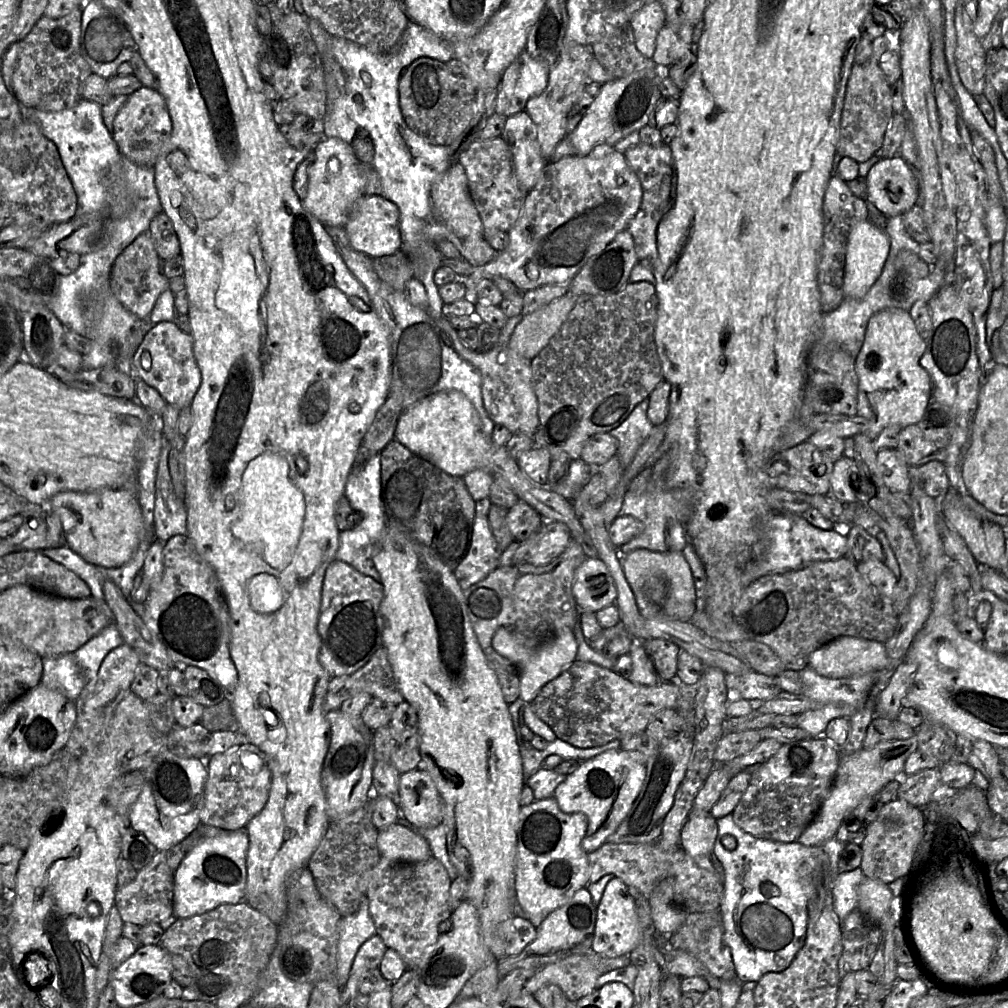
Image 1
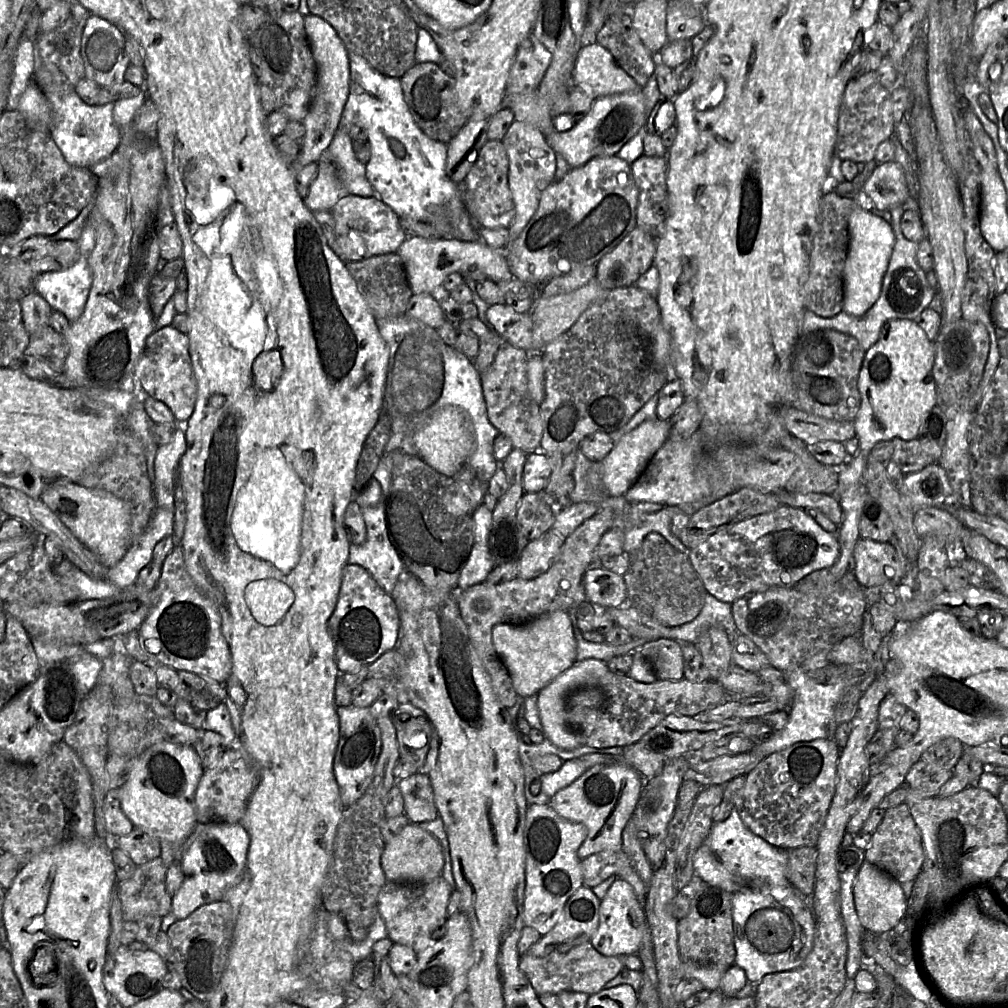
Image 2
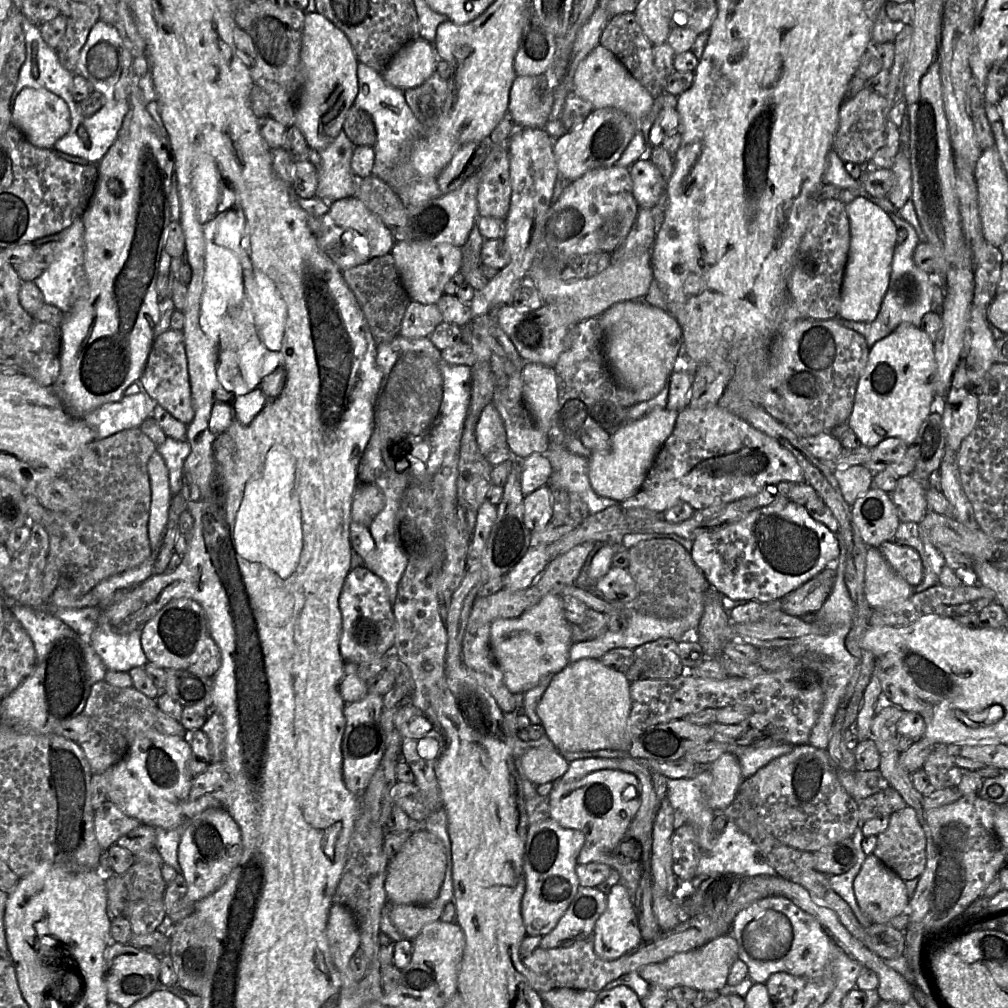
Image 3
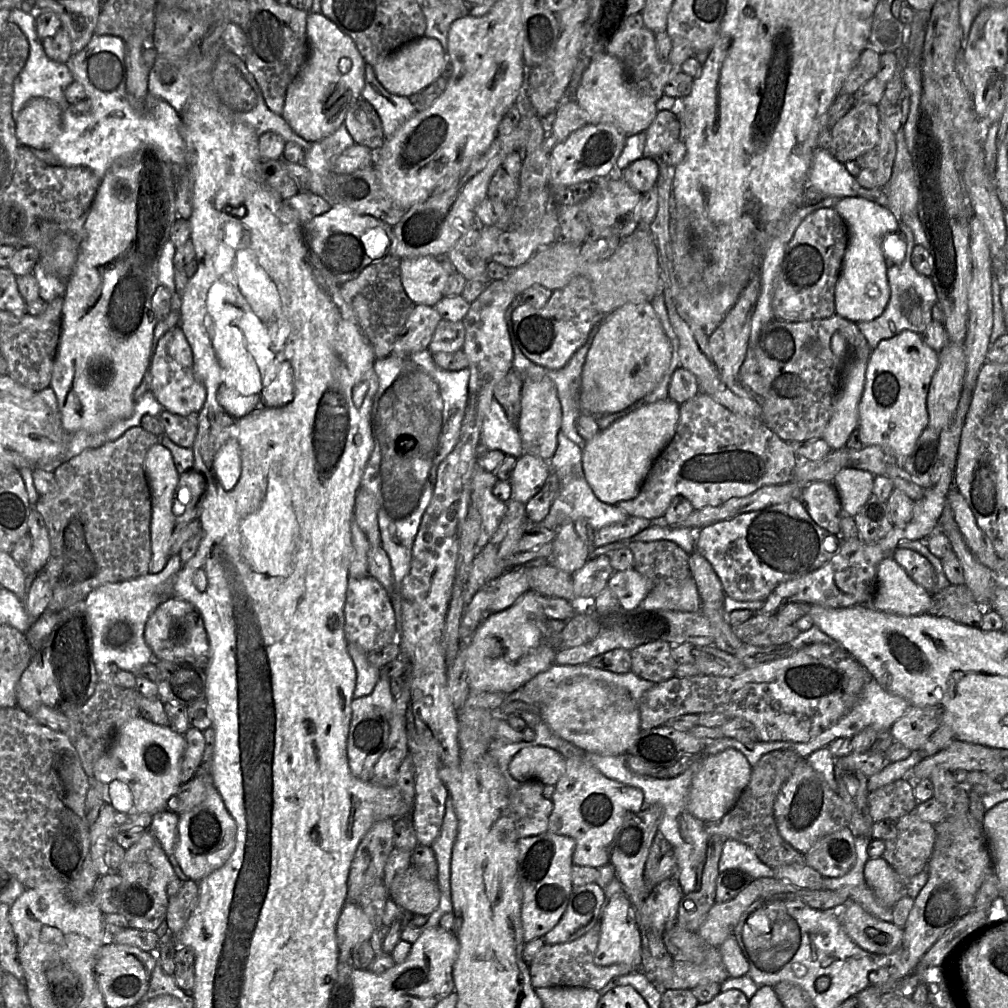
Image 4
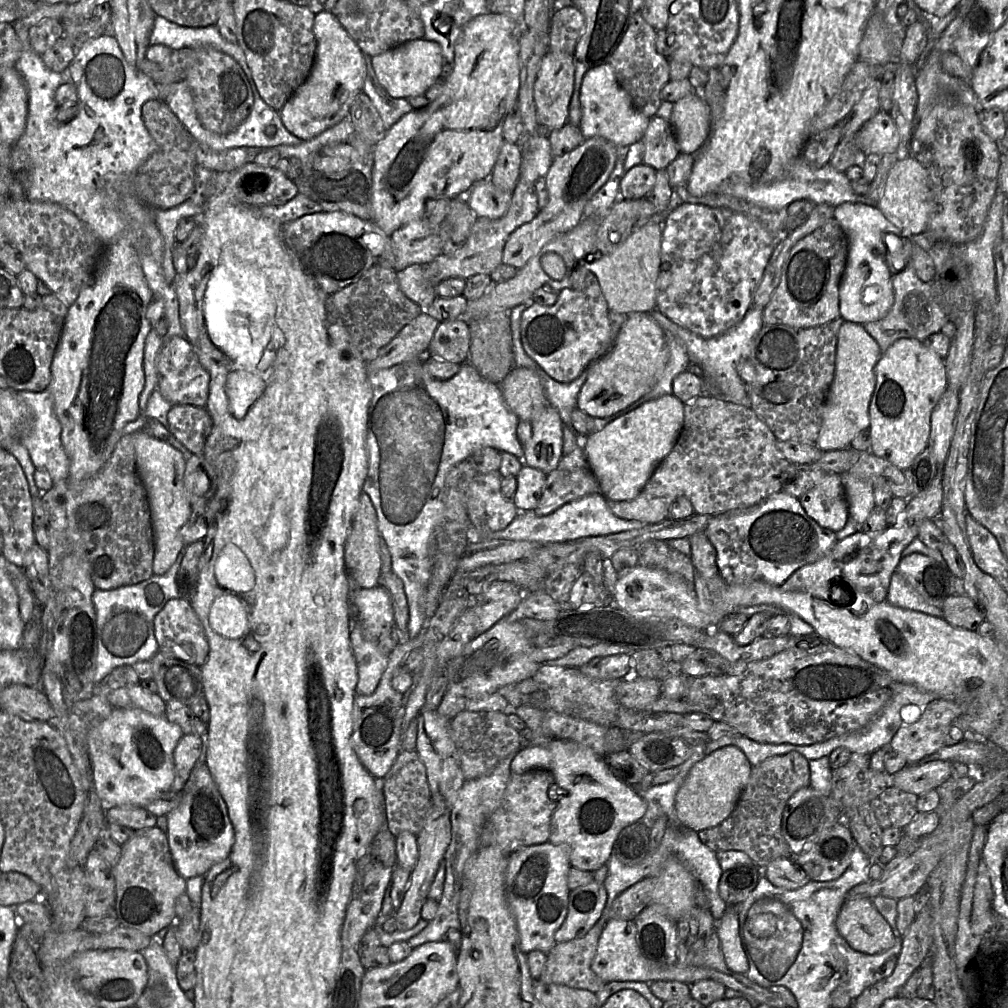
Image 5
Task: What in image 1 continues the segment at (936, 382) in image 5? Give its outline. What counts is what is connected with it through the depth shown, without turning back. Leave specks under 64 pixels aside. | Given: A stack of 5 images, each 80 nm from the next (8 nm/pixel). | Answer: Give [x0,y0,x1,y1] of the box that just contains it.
[855,308,932,440]

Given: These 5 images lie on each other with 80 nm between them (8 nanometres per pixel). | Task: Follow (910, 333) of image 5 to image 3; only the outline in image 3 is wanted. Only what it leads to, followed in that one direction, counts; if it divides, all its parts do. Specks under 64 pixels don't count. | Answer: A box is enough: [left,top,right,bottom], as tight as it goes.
[842,231,934,348]

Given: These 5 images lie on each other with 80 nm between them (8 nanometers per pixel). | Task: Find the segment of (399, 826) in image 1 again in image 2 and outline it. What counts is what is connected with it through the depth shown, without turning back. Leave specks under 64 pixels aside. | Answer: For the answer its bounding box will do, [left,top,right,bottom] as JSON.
[381,823,444,884]

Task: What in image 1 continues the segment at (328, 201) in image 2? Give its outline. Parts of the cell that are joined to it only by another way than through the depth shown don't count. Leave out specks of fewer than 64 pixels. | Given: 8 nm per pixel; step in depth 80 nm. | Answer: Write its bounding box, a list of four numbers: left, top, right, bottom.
[303,138,364,226]

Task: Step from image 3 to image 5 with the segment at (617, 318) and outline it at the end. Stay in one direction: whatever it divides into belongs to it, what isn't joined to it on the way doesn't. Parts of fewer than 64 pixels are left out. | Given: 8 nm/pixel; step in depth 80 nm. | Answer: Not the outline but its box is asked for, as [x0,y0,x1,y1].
[577,312,670,417]

